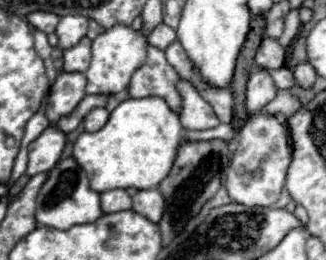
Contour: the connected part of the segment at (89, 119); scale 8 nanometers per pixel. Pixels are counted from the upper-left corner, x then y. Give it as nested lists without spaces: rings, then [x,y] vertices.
[[[94,108],[86,118],[84,118],[84,126],[86,126],[86,132],[94,132],[94,130],[100,130],[106,122],[108,122],[108,116],[110,112],[106,108]]]

